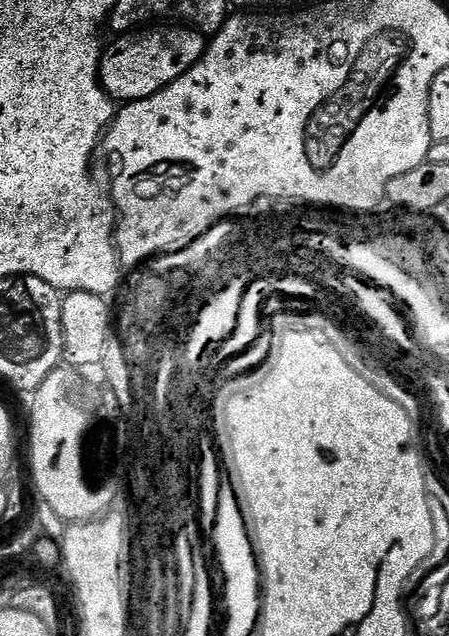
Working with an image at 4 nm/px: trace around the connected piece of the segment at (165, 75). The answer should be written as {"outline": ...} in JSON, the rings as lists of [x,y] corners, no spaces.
{"outline":[[[154,24],[133,32],[117,35],[115,42],[102,51],[98,79],[115,103],[125,104],[144,100],[180,80],[204,56],[208,45],[207,35],[181,24]]]}

